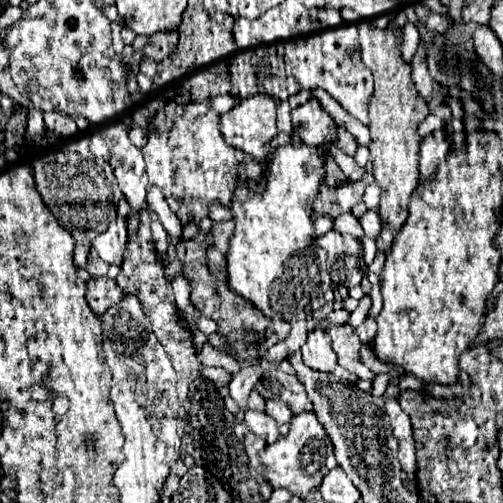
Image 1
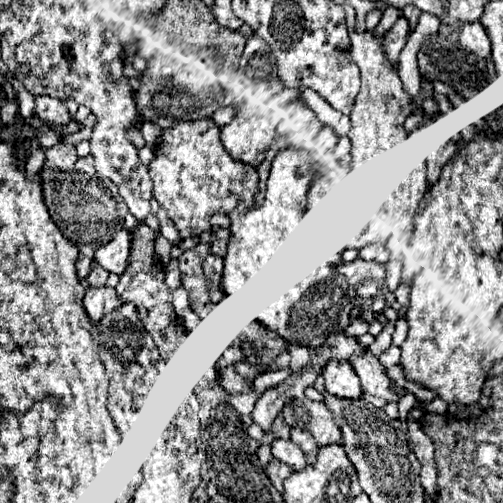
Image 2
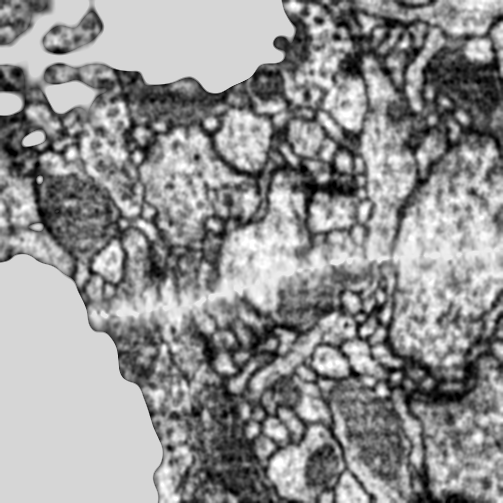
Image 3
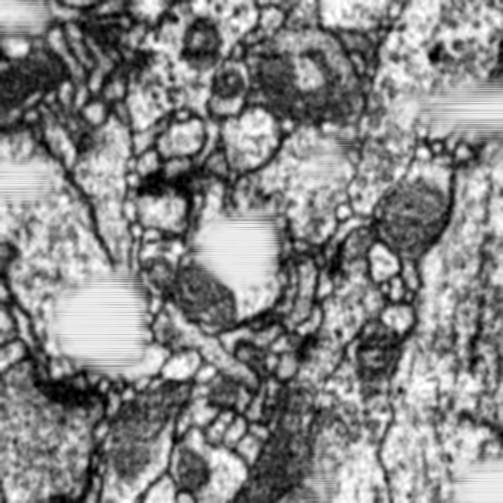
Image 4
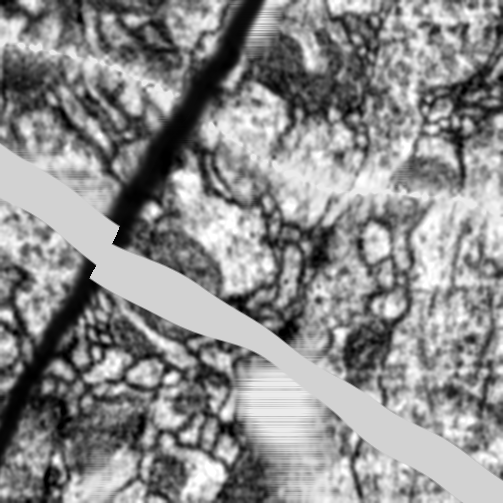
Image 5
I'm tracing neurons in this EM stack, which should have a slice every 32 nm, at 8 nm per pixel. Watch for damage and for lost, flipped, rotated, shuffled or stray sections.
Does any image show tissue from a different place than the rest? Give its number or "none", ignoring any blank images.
none

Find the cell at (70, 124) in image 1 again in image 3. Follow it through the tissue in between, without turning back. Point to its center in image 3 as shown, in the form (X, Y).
(39, 114)

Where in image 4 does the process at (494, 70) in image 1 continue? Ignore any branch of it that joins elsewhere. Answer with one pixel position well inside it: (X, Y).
(16, 47)

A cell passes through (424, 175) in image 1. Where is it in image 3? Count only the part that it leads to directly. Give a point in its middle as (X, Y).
(434, 145)

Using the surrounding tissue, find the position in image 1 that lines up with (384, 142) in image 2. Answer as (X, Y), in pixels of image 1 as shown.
(399, 149)

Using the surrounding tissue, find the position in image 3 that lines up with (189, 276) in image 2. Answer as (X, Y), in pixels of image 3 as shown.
(184, 286)

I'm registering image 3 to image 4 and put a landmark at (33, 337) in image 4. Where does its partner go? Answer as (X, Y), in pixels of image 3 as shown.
(479, 336)

